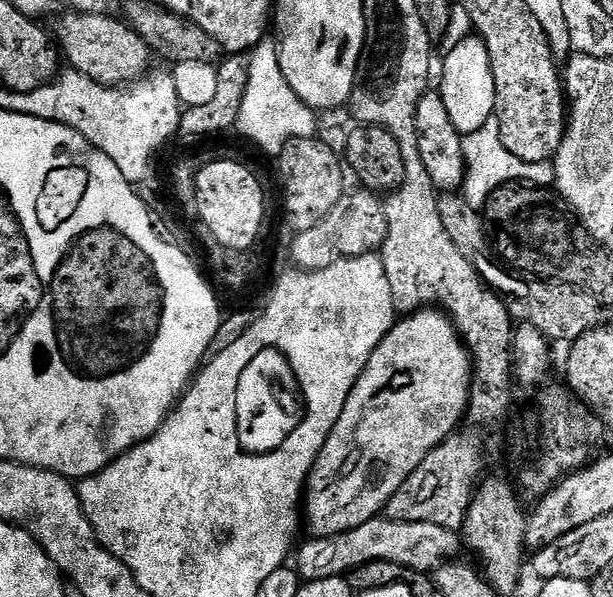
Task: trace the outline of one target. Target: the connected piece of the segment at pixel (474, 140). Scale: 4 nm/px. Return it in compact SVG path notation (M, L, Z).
M492 118L474 133L463 136L462 156L465 158L466 173L463 179L462 196L473 208L483 210L491 193L508 183L529 183L531 186L550 187L554 184L555 169L553 162L540 163L520 161L504 148L500 141L500 129L497 119Z

